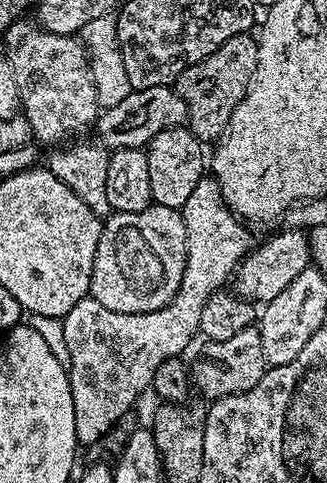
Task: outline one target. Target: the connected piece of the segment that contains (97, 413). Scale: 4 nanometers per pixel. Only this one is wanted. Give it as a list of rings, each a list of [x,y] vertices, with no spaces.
[[[206,175],[195,183],[195,191],[191,191],[191,199],[179,210],[187,229],[187,259],[183,271],[181,290],[167,307],[150,313],[116,313],[107,311],[103,303],[94,297],[84,297],[61,321],[63,337],[66,340],[70,361],[67,366],[69,382],[71,383],[71,399],[75,403],[75,435],[78,446],[93,445],[101,441],[113,429],[113,424],[132,407],[141,392],[151,386],[156,368],[164,360],[181,357],[184,349],[199,333],[199,315],[203,315],[203,303],[212,293],[218,292],[225,280],[230,280],[231,274],[240,266],[243,258],[250,252],[249,233],[244,224],[230,213],[221,197],[212,176]]]

